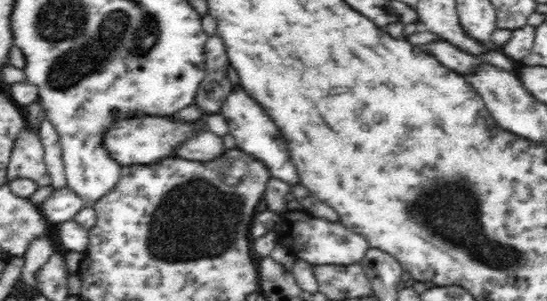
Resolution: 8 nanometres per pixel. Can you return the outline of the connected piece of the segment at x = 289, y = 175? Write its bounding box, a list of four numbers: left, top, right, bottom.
[220,84,299,186]

